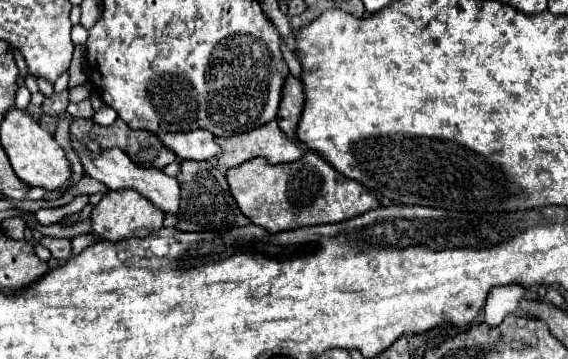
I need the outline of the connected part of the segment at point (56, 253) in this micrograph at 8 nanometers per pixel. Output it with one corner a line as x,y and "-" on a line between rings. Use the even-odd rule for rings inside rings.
44,236
40,240
40,244
44,244
50,254
58,260
68,260
72,256
72,246
70,246
70,240
64,240
64,238
52,238
52,236

